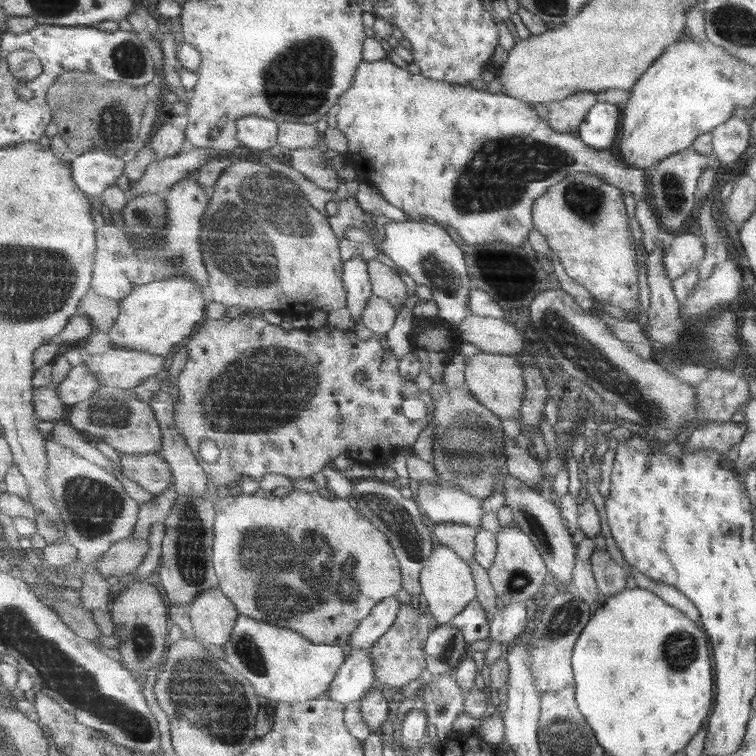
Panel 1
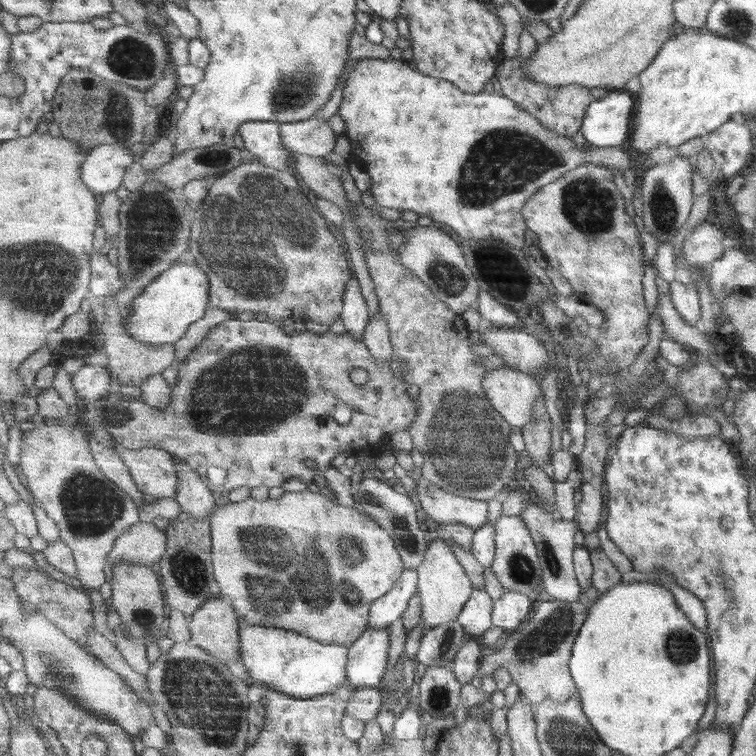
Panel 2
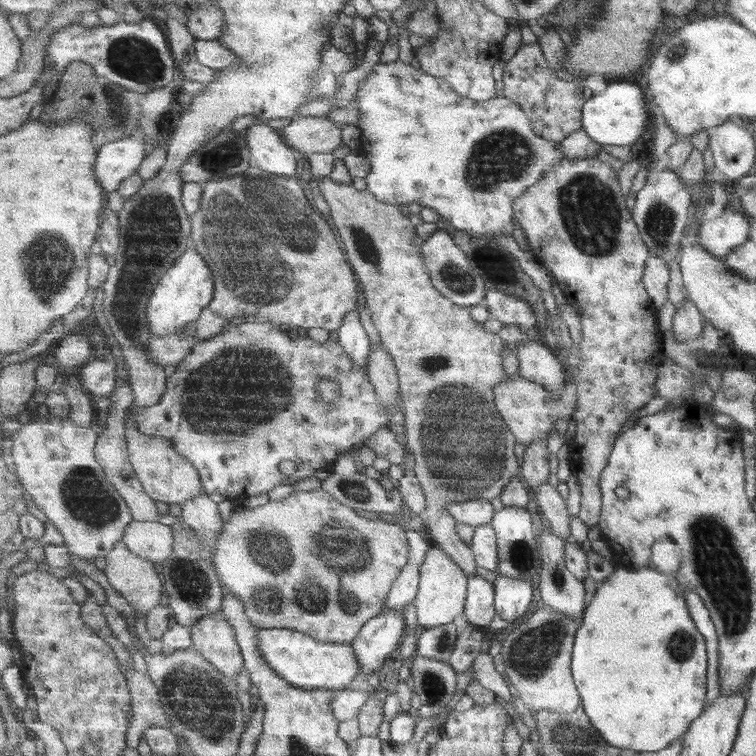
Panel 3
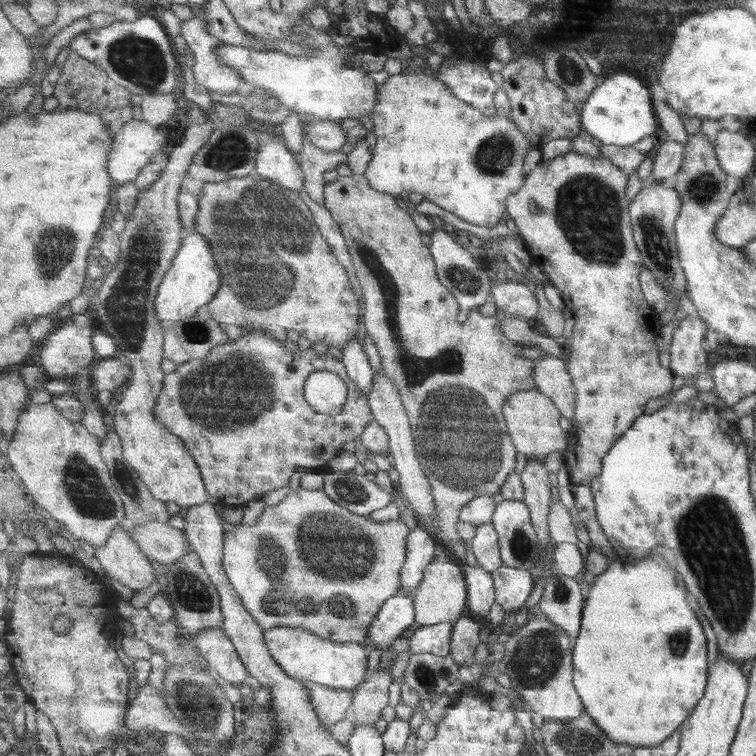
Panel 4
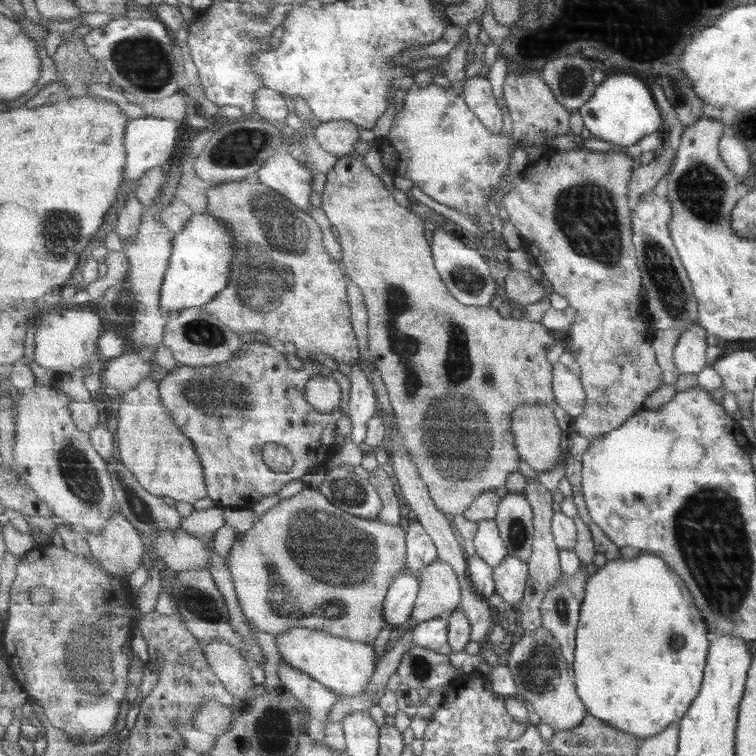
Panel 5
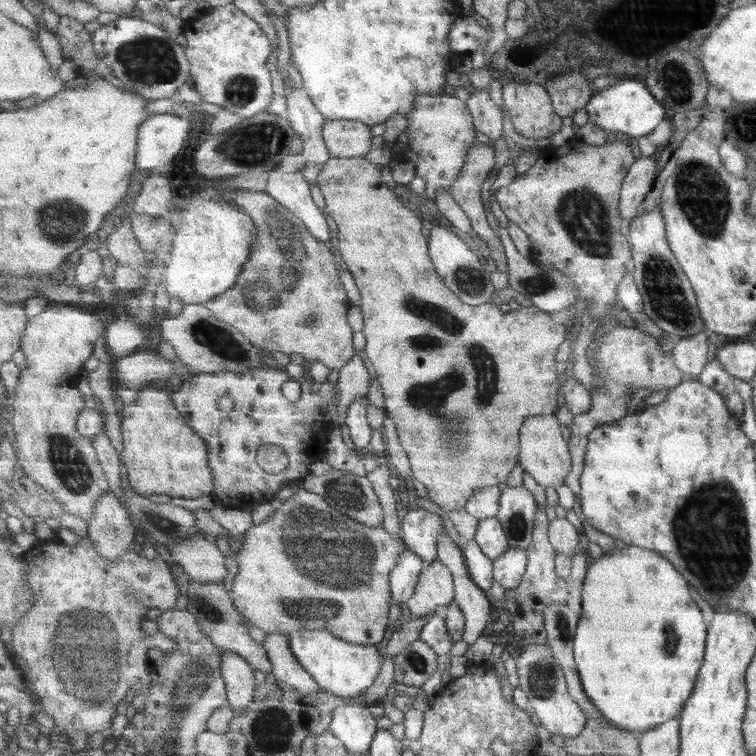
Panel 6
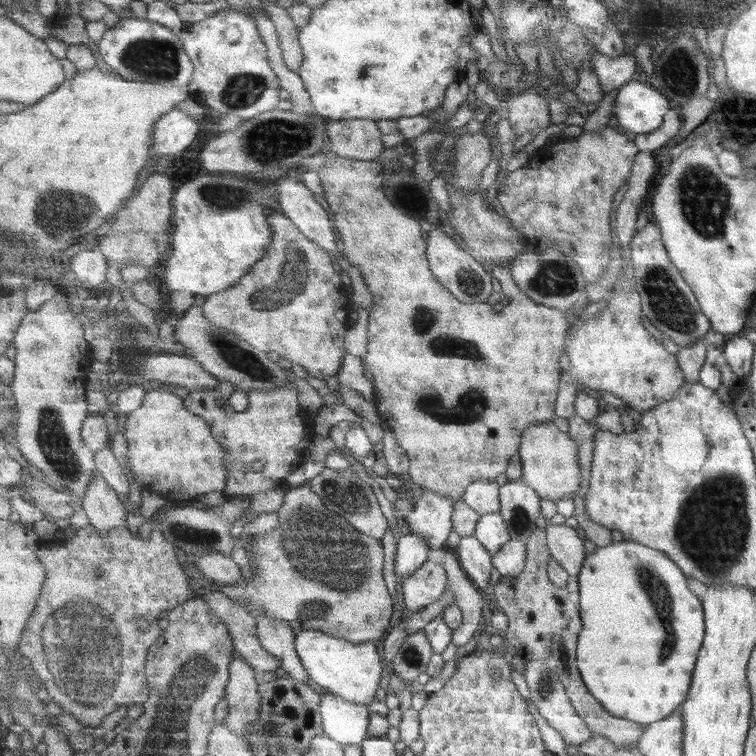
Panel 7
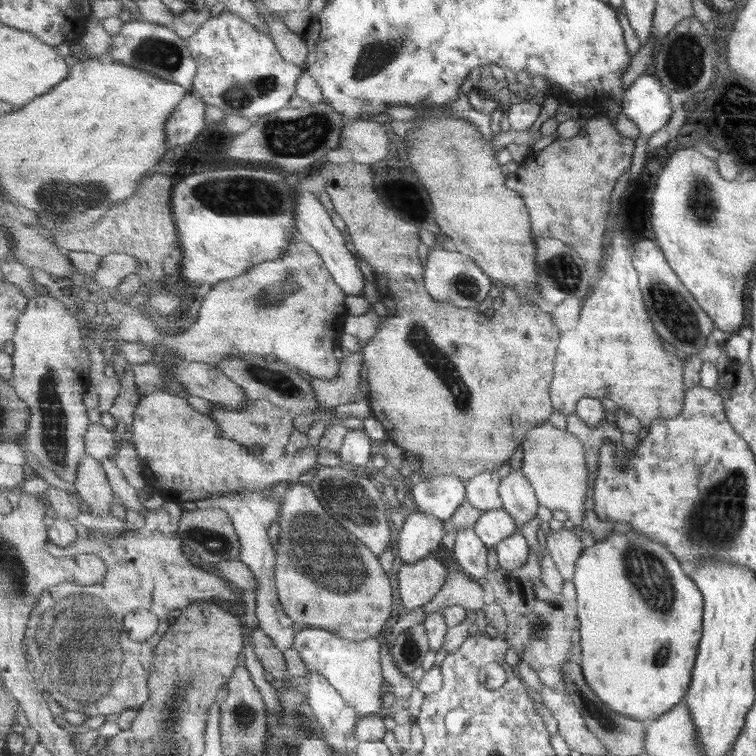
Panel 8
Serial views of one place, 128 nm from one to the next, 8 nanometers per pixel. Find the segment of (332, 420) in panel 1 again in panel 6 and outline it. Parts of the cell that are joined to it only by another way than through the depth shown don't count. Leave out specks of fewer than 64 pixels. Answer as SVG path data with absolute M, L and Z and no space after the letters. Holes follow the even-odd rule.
M264 367L248 370L244 373L231 371L199 373L182 380L178 391L169 391L178 411L184 420L193 428L195 433L207 440L209 444L209 465L213 469L215 488L212 497L216 503L236 509L248 510L250 507L265 503L271 499L277 490L281 490L289 481L302 480L309 475L309 468L314 462L326 459L326 441L329 421L327 421L327 408L329 404L337 402L339 390L331 382L317 383L312 379L307 380L302 375L298 382L301 386L300 397L290 402L283 396L283 384L289 382L291 376L283 367ZM227 396L232 399L233 409L228 412L219 410L219 398ZM263 444L276 445L282 448L287 456L287 467L278 473L267 473L257 464L257 450Z

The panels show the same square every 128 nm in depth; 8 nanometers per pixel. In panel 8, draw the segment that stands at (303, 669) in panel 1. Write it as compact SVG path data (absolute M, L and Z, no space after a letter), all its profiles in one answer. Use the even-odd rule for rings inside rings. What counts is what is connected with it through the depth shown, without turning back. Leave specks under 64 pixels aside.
M302 626L298 628L293 647L309 670L320 672L339 691L345 702L358 710L358 719L380 714L388 706L388 691L383 695L383 686L388 684L382 668L382 644L377 642L377 637L349 640L328 629Z

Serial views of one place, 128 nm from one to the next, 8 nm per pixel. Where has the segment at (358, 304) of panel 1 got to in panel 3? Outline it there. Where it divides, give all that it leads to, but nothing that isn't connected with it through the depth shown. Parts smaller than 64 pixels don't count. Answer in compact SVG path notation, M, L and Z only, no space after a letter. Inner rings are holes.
M356 310L348 312L344 318L343 326L339 328L337 334L338 341L342 344L345 352L351 356L353 362L367 369L372 342Z

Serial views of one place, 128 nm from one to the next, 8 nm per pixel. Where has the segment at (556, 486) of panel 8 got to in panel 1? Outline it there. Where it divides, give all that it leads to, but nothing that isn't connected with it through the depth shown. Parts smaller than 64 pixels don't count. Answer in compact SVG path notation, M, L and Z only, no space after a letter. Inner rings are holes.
M482 351L465 358L465 387L491 412L503 420L516 420L522 416L521 407L525 398L526 386L524 368L520 360L512 356Z

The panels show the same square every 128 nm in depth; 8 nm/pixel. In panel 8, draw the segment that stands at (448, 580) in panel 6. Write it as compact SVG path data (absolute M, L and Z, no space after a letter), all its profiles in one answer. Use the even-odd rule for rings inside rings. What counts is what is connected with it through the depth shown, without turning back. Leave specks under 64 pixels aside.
M425 557L415 564L403 563L398 572L401 604L408 612L424 607L443 589L448 569L435 557Z

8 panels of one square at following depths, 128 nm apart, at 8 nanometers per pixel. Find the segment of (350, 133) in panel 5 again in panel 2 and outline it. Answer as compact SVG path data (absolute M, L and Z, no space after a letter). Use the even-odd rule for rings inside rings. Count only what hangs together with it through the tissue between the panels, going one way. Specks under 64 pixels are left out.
M318 116L301 122L280 123L282 142L293 154L326 157L335 148L337 135Z

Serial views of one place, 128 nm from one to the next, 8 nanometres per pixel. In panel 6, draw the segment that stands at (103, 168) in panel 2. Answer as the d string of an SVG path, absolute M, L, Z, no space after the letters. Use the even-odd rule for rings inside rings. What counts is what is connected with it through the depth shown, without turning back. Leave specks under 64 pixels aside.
M176 114L151 115L140 126L136 154L136 168L148 170L169 164L185 146L189 138L192 120L185 120Z

